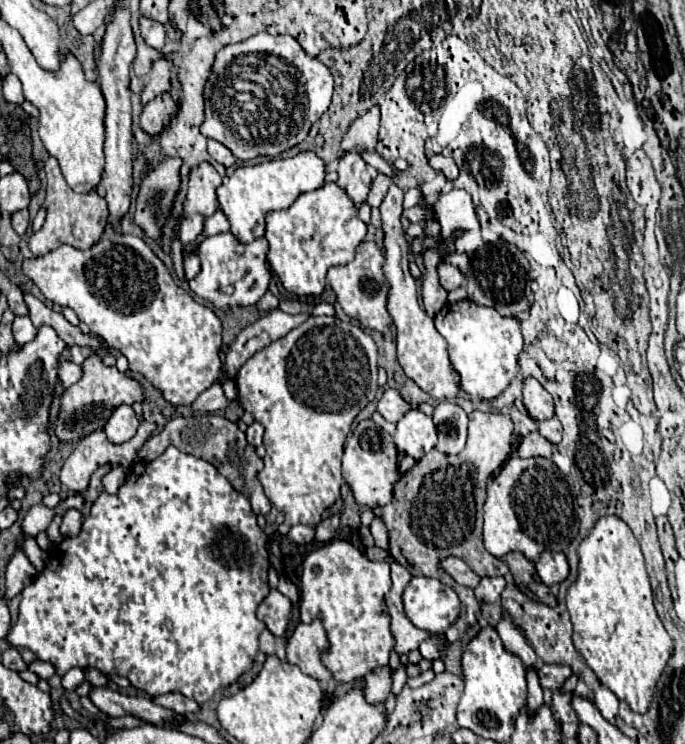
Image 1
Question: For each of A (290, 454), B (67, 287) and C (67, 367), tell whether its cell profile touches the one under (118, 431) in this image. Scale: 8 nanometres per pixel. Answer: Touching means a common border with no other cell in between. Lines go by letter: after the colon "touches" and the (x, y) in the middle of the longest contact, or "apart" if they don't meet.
A: apart
B: apart
C: apart

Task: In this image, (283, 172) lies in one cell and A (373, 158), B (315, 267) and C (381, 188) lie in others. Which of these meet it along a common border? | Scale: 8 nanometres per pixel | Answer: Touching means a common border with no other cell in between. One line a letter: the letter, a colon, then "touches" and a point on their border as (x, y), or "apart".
A: apart
B: touches (288, 206)
C: apart

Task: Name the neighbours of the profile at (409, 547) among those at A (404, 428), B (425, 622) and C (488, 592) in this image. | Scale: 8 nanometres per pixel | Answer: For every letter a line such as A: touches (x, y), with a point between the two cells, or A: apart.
A: touches (426, 453)
B: touches (429, 577)
C: touches (493, 576)

